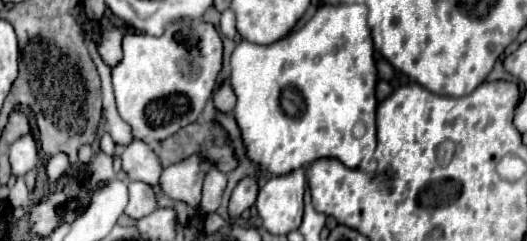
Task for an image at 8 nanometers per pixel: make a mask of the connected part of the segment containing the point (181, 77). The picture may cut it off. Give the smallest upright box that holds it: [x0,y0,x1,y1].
[111,20,223,142]

